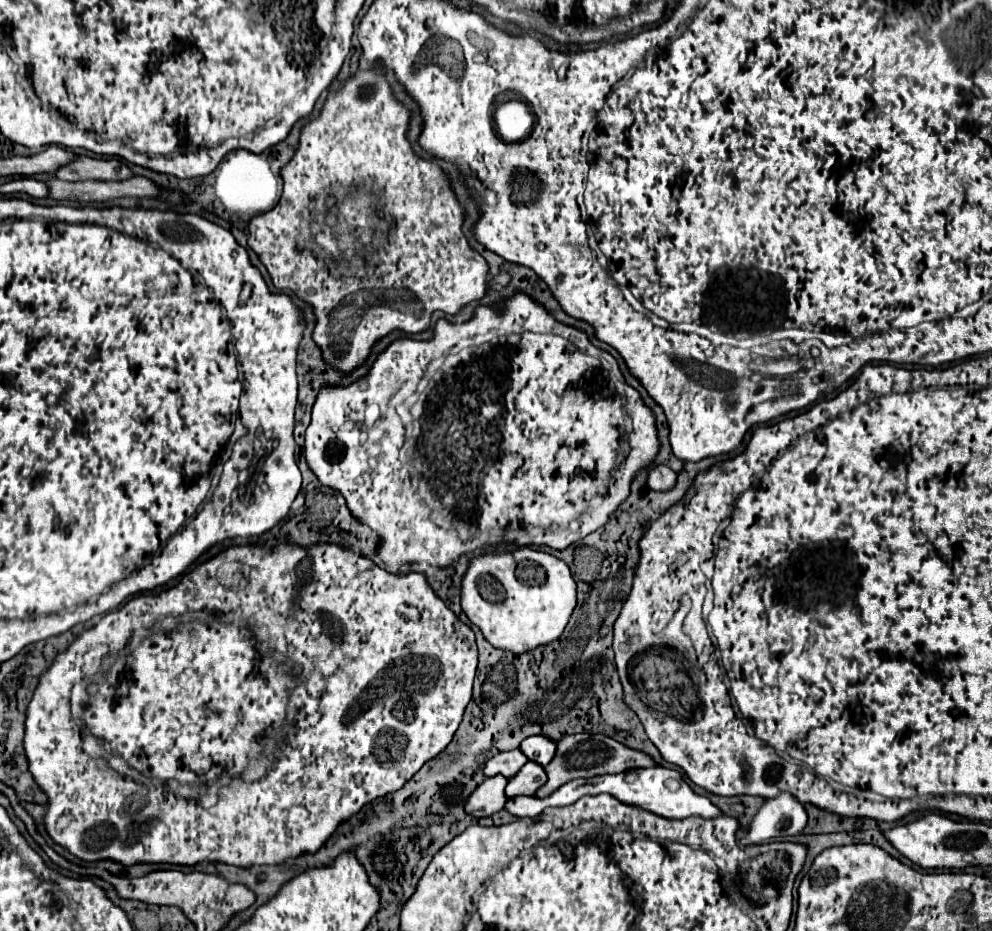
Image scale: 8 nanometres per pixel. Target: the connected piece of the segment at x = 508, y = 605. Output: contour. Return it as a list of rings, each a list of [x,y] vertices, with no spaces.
[[[521,546],[515,552],[483,554],[469,562],[461,580],[461,608],[495,648],[529,652],[561,636],[577,604],[569,566],[549,552]]]

